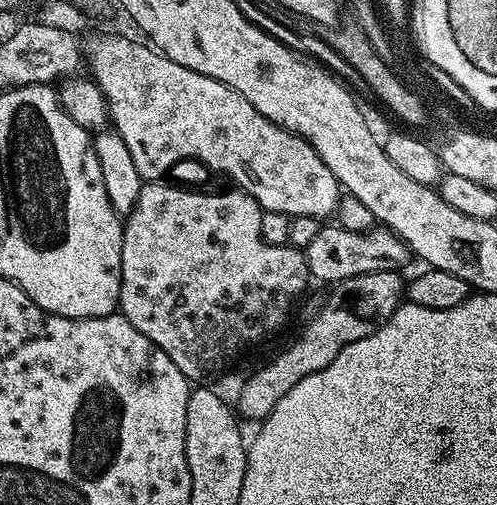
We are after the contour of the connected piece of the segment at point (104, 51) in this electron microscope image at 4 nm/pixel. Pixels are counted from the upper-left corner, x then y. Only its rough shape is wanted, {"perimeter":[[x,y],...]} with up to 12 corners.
{"perimeter":[[126,37],[86,41],[141,182],[179,161],[261,210],[328,219],[342,186],[238,91]]}

